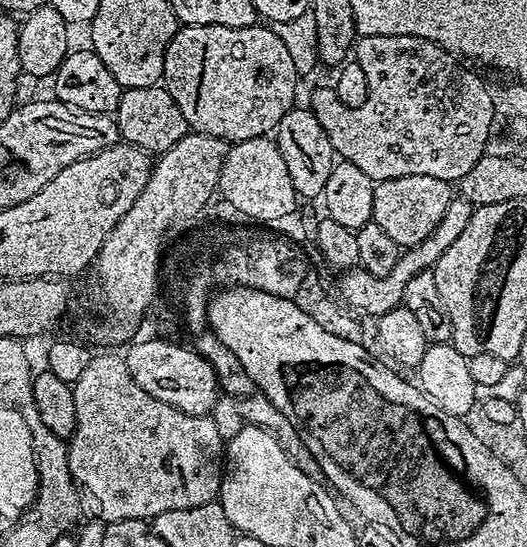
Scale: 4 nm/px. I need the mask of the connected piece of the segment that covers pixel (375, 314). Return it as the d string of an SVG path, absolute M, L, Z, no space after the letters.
M461 195L451 196L448 211L444 211L444 219L440 219L440 223L436 225L436 231L432 231L432 235L428 235L428 239L424 239L420 244L407 248L399 256L396 267L388 271L388 275L377 277L361 267L345 270L341 274L342 297L351 306L346 305L354 311L359 309L362 313L371 313L371 318L374 319L381 317L383 313L399 308L404 295L404 287L408 287L408 279L412 279L412 275L416 275L422 269L430 269L440 259L440 255L444 255L444 251L448 251L448 247L456 243L457 237L464 232L464 227L468 227L468 219L472 219L475 208L476 206L471 201L464 199Z

